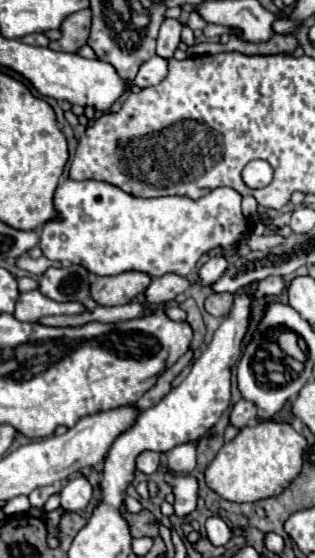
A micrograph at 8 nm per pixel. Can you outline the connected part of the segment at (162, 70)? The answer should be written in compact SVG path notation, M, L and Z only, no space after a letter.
M155 55L139 67L139 71L131 83L135 87L151 87L151 85L161 83L165 79L165 75L167 75L167 61Z

